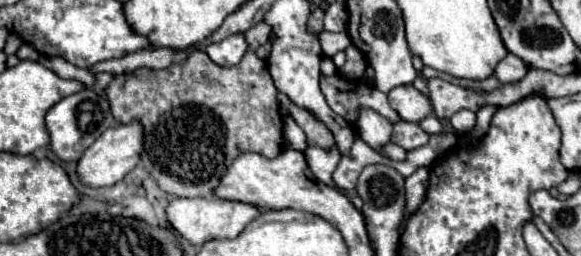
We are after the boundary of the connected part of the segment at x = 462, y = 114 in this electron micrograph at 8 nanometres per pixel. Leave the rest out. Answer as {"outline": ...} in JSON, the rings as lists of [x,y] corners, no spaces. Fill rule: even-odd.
{"outline":[[[458,110],[452,118],[450,118],[452,126],[456,132],[468,132],[474,128],[476,124],[476,114],[470,112],[470,110]]]}

